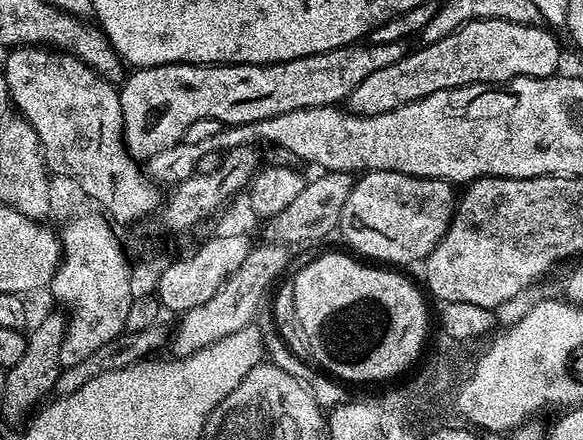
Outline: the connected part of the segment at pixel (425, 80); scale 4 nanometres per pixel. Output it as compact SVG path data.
M486 19L485 21L467 21L458 31L446 35L446 39L438 39L438 43L420 45L416 50L405 52L398 63L390 63L390 67L382 67L382 71L374 71L365 81L358 83L346 102L353 113L369 117L382 115L386 111L394 111L406 103L414 103L426 95L434 95L434 91L460 89L463 85L495 85L512 80L514 77L551 77L560 65L560 41L553 30L540 25L523 25L510 23L502 19Z

